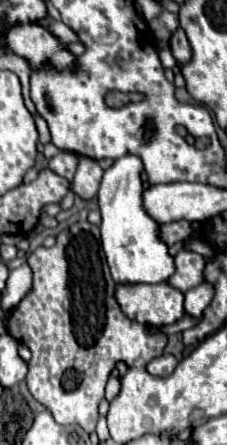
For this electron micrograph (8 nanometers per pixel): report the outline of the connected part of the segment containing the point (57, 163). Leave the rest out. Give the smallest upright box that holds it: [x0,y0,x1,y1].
[48,152,80,180]

